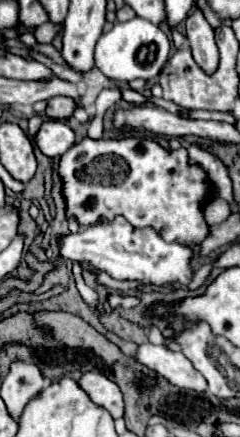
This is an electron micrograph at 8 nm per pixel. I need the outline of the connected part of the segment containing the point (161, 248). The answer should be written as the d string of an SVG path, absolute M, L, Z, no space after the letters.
M125 218L99 222L83 228L83 232L59 236L59 252L67 260L81 260L83 264L103 270L119 280L141 280L151 286L163 286L167 282L187 286L191 282L191 248L183 244L169 244L151 228L137 230Z

